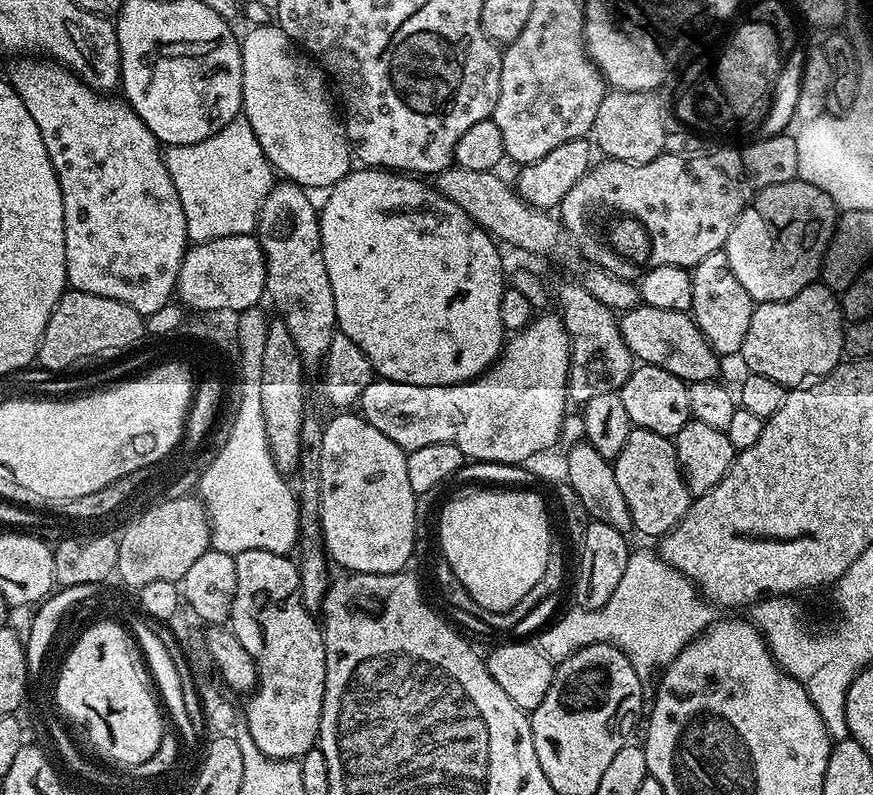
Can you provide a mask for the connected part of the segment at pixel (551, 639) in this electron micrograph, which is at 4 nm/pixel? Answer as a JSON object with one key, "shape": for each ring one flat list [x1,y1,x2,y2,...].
{"shape":[[633,551,626,562,626,571,618,582,618,590,614,590,614,594,610,598,610,602,606,602,606,606,602,606,598,610,586,610,579,606,572,606,572,609,561,620,556,620,549,626,548,632,542,633,538,638,535,637,534,643,540,649,540,653,553,662,562,661,586,646,612,644,628,655,634,670,640,677,648,678,655,668,660,670,671,664,672,659,691,640,696,639,700,633,707,630,708,625,714,620,712,610,714,610,713,605,705,599,700,589,683,573,661,559,655,551]]}

